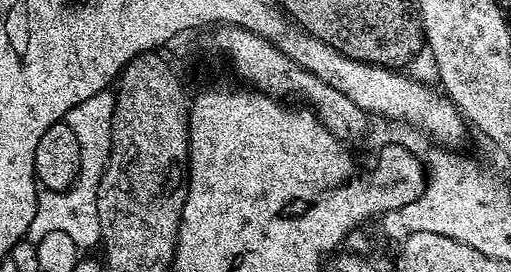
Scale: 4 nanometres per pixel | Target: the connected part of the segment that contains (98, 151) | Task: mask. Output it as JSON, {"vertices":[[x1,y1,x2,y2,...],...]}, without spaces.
{"vertices":[[105,90,94,94,94,98,86,98,86,102,78,102,68,112,66,122,70,130,78,138,80,147,80,176,71,188,64,192,41,191,36,197,36,213,34,222,30,222,27,239,37,242,46,237,46,234,55,231,70,234,80,250,92,248,101,243,100,223,98,222,98,186,102,182,102,174,108,165,110,150,112,149,112,119,116,93]]}

